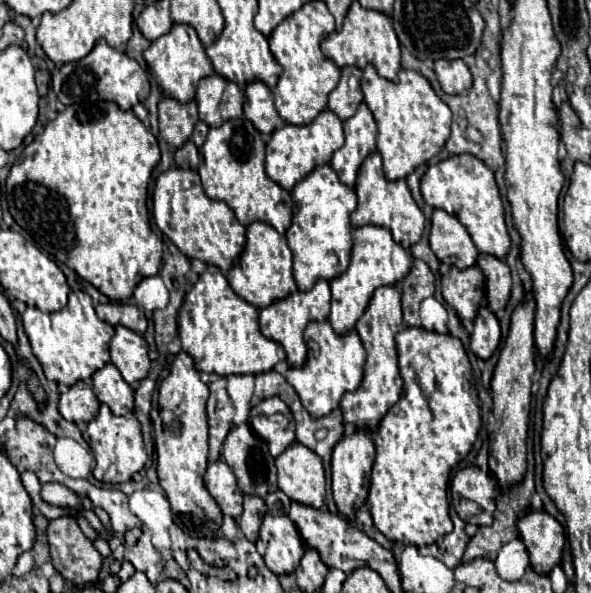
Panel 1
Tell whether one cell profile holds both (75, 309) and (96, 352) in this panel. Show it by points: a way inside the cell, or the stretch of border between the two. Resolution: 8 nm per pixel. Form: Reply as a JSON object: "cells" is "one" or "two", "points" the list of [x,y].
{"cells":"one","points":[[86,332]]}

